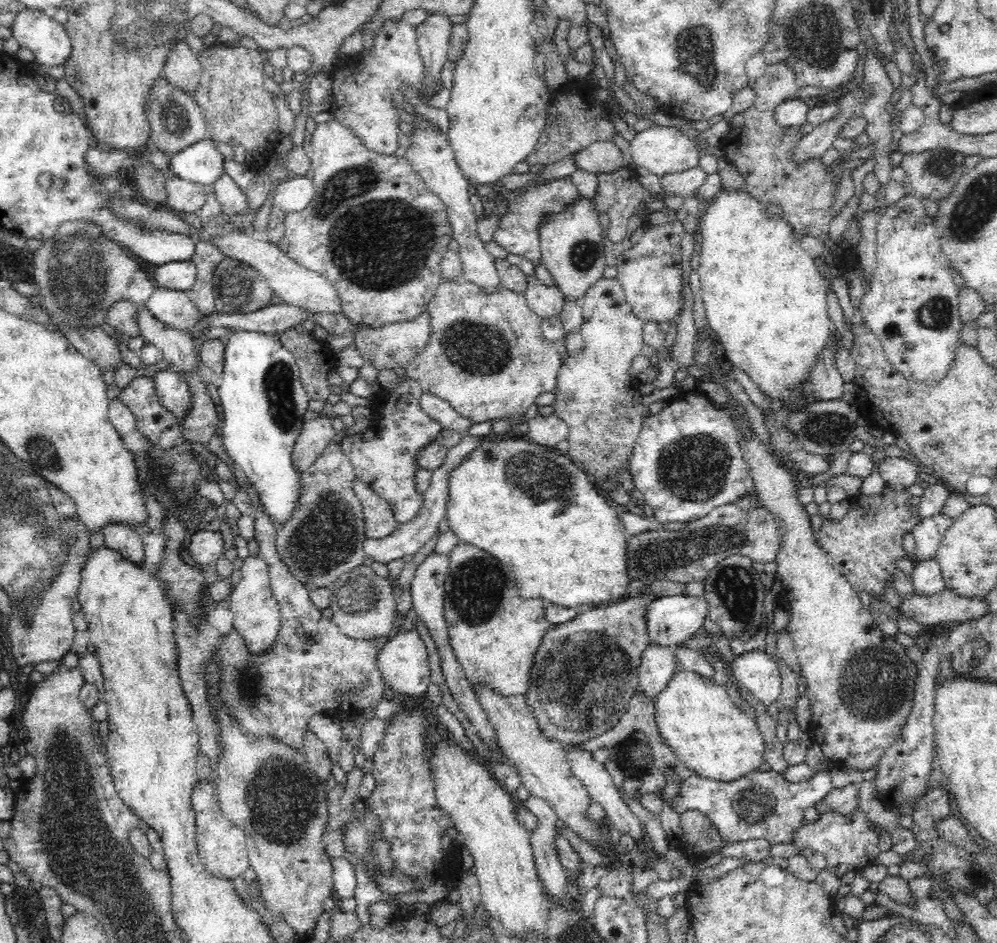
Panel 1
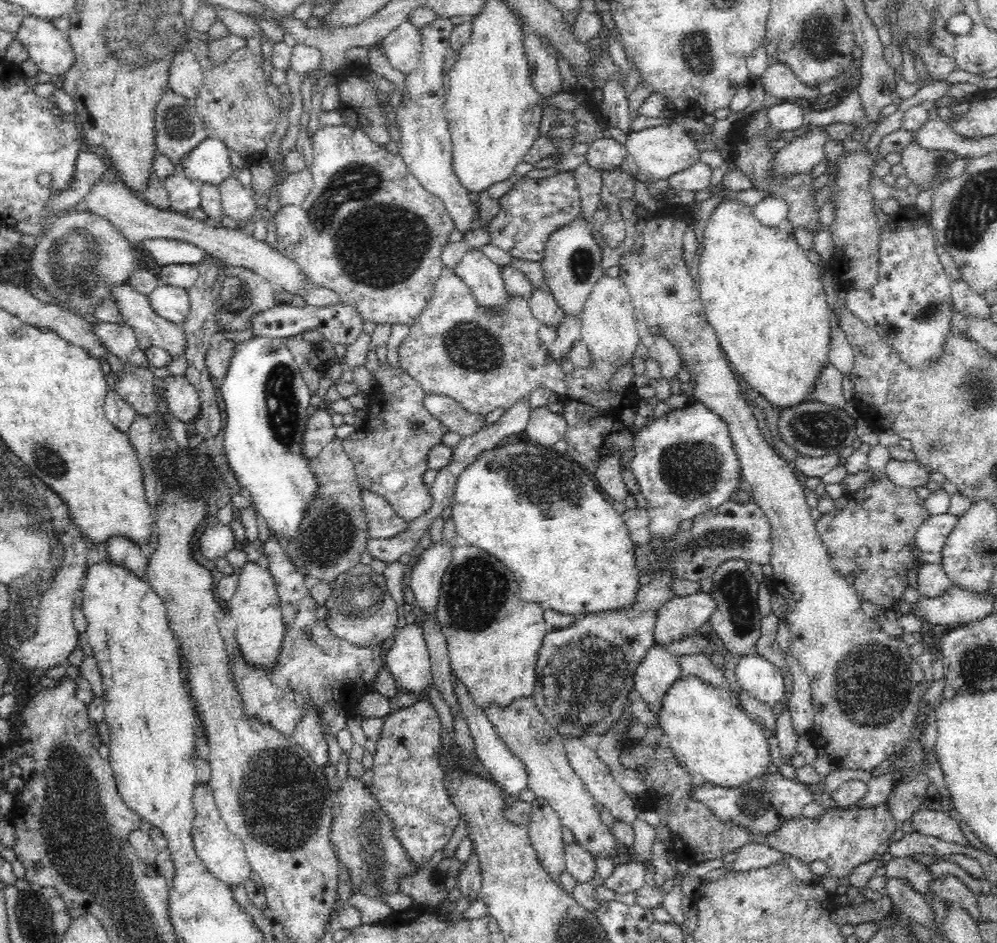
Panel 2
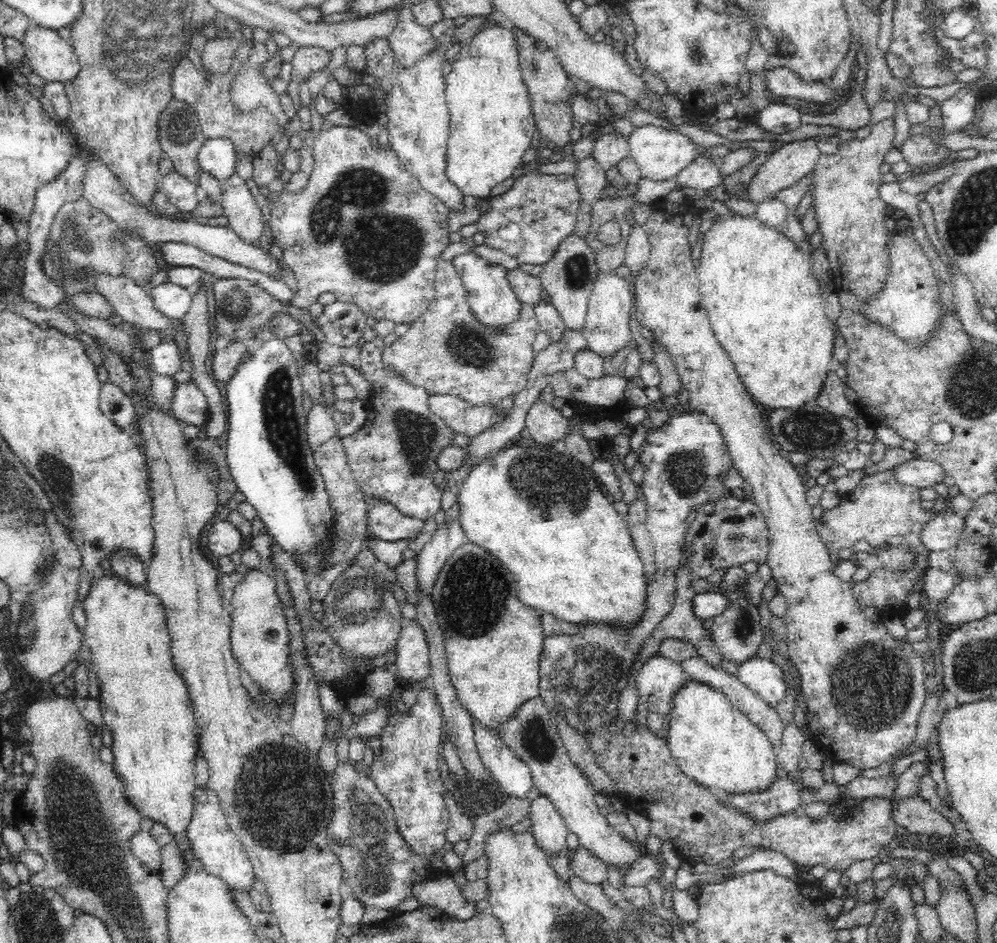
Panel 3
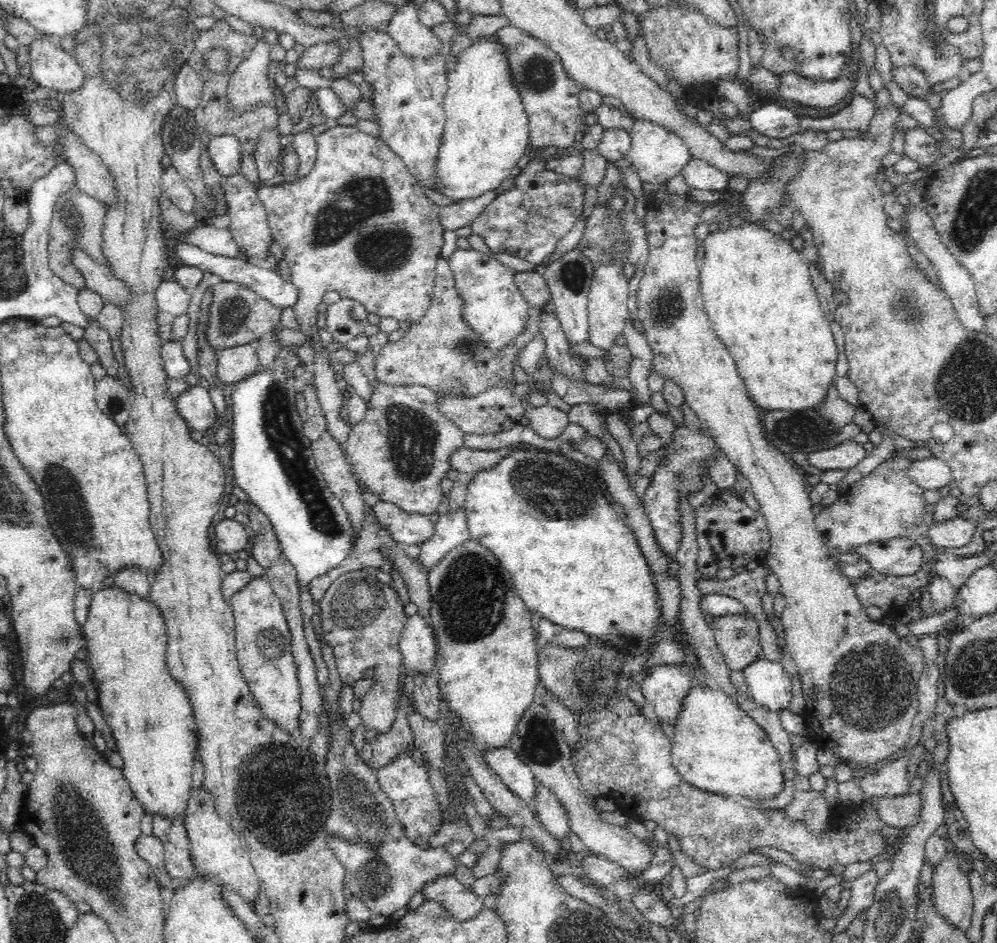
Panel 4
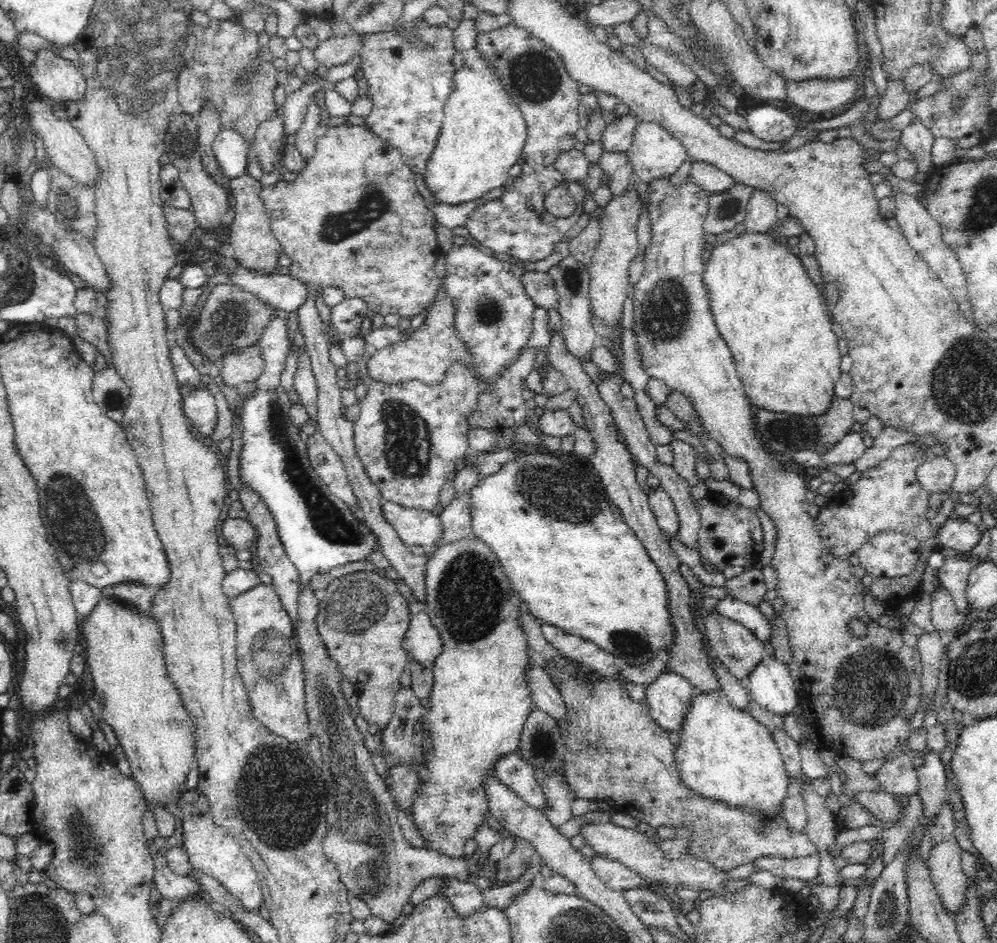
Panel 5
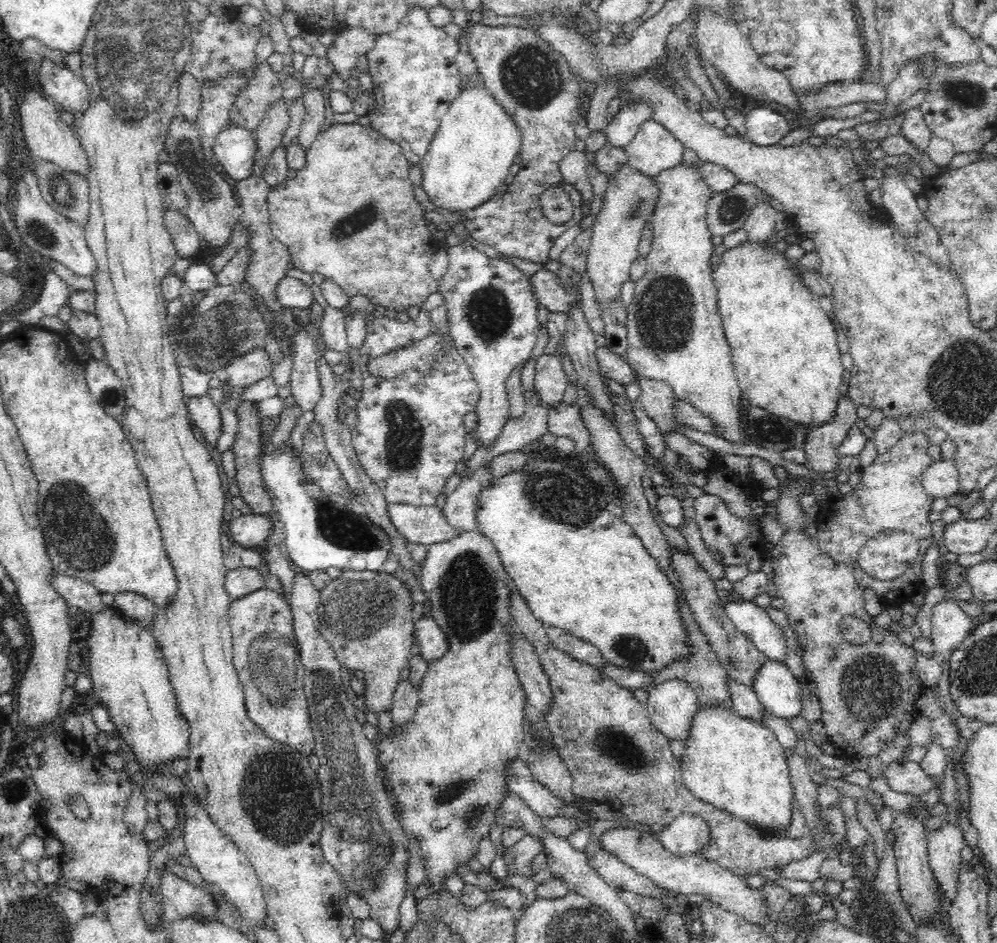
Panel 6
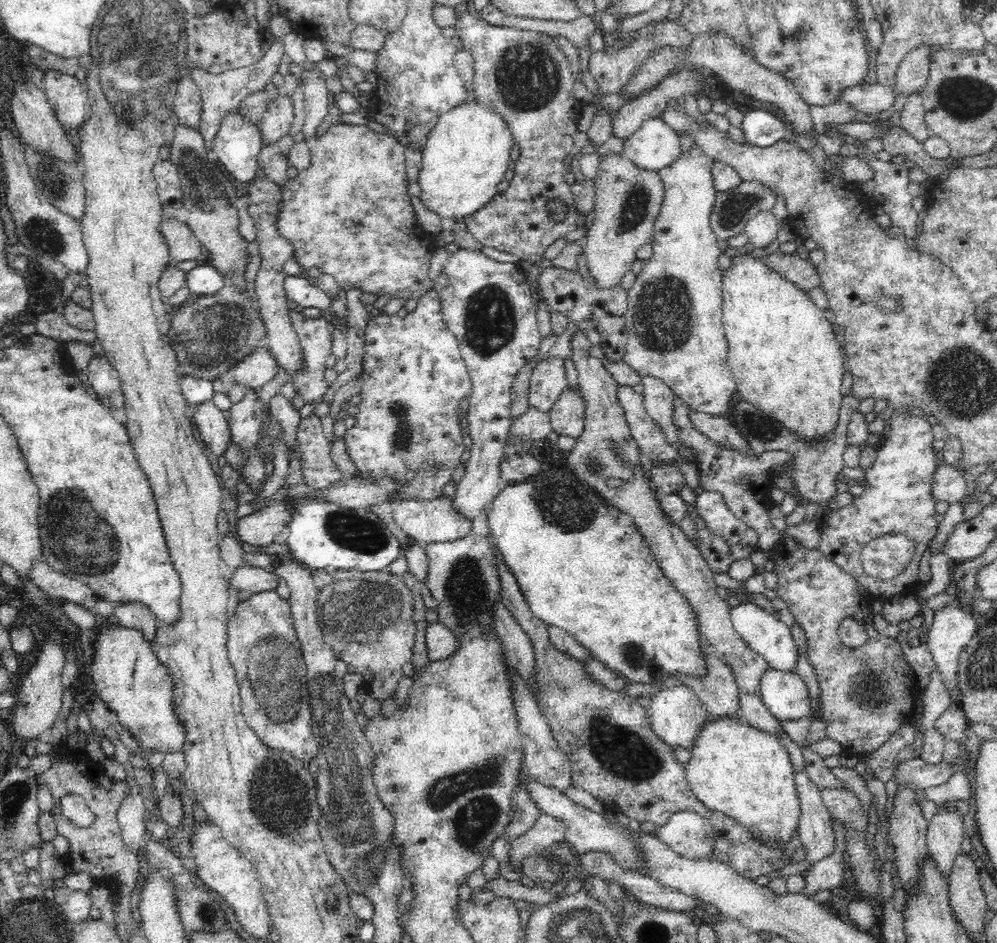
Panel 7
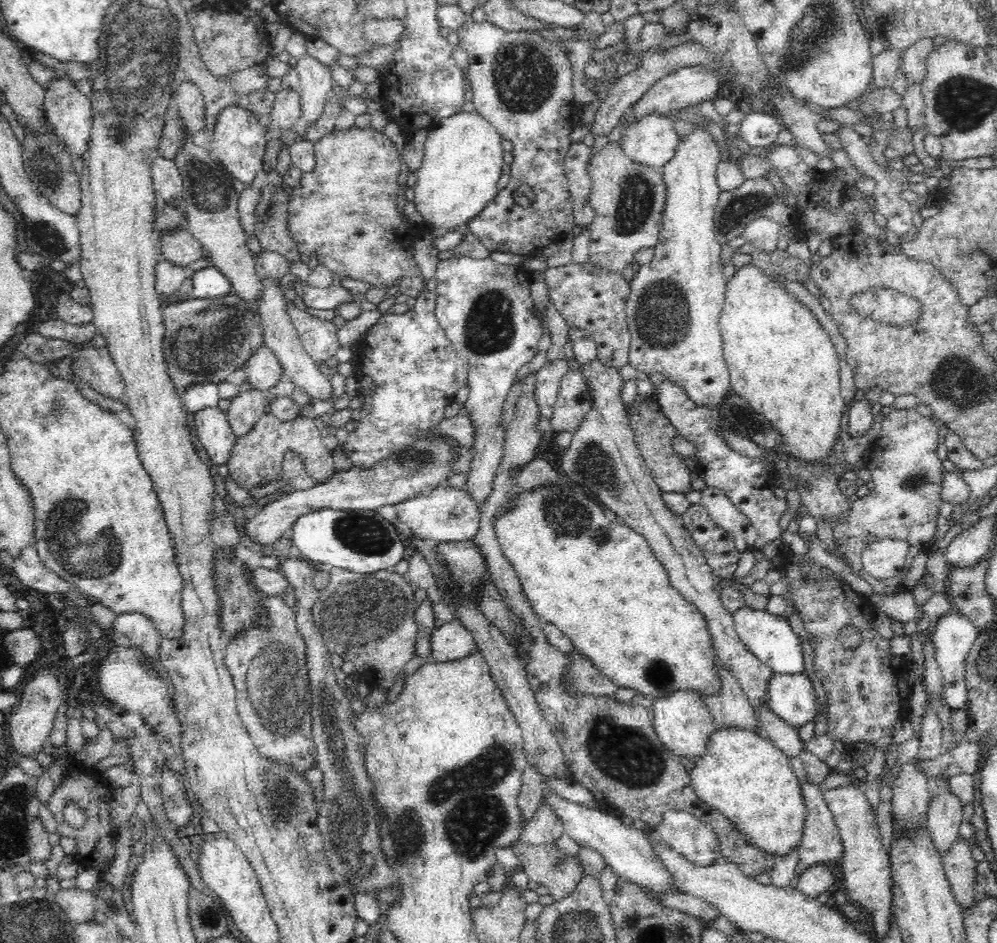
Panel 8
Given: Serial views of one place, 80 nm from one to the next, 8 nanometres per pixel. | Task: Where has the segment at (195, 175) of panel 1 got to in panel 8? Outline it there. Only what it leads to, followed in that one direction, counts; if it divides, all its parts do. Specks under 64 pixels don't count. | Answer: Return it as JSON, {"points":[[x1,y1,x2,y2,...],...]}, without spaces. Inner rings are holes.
{"points":[[237,104,225,105,217,114,216,126,213,129,212,147,216,152,217,164,227,171,232,179,252,182,257,172,263,168,264,150,266,150,266,128,254,118,248,110]]}

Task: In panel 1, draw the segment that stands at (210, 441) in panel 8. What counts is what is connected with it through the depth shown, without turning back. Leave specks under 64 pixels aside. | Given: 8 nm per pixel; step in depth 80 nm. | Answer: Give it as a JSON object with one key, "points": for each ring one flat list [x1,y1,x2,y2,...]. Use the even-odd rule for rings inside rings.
{"points":[[171,369,156,372,154,387,163,408,181,419,188,414,192,406,192,392,186,374]]}

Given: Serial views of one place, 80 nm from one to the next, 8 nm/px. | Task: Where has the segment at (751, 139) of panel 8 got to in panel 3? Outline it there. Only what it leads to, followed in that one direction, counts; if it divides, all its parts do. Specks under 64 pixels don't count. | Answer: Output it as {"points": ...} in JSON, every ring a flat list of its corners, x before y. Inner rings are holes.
{"points":[[780,99,770,103,760,112,755,114,756,124,764,130,774,133,785,133,800,128,801,112,798,109,786,105]]}

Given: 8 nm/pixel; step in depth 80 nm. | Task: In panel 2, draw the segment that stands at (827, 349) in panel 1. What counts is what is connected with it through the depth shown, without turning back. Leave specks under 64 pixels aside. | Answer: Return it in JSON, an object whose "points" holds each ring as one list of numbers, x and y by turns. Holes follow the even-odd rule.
{"points":[[830,362,824,364,823,371,820,372,819,382,815,390,811,392,810,399,813,401,824,402,828,406,842,408,853,417,856,417,857,408,853,402,848,402,843,397,844,376]]}

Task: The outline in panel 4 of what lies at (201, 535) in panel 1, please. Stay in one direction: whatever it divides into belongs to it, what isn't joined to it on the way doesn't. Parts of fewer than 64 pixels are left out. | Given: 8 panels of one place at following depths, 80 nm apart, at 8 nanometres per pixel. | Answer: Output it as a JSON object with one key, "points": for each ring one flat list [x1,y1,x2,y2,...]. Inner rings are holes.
{"points":[[223,519,213,528,215,547,221,555,248,549,251,534,248,528,234,519]]}

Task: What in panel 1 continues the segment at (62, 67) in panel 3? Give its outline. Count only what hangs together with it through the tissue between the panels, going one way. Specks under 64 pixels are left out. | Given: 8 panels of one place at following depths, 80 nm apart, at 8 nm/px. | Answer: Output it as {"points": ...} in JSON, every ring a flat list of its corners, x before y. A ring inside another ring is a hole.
{"points":[[24,7,12,22,14,38,22,48,34,52,35,62,60,66,70,56,72,45,65,26,53,20,52,13]]}

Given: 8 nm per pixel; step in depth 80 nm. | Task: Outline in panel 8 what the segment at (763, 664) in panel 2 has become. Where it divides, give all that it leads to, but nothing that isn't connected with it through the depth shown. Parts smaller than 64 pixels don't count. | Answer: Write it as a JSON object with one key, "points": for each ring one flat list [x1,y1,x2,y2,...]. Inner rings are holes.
{"points":[[802,672,791,675,774,673,768,684,767,704,792,728,804,726,817,715,814,686]]}

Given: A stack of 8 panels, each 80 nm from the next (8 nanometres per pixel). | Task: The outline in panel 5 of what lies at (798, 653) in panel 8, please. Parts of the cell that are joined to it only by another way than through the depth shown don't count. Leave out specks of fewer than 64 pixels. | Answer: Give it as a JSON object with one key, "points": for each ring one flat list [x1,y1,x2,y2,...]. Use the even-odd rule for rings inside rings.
{"points":[[729,596,718,599,716,607,722,616,732,618,732,620,746,627,746,629,750,629,761,644,764,645,767,642,772,642,767,640,771,640,770,636,773,628,764,618,758,606,746,604]]}

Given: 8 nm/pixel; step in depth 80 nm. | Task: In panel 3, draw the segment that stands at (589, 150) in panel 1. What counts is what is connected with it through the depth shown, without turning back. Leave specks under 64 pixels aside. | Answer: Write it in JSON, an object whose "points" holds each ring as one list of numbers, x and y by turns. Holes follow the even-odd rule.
{"points":[[620,133,600,134,595,140,591,155,604,171,611,172,620,160,629,156,627,137]]}

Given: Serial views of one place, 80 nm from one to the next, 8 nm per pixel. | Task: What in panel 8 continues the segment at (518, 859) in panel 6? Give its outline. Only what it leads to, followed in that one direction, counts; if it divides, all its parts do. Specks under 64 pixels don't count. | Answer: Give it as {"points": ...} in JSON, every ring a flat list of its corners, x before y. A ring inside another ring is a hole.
{"points":[[540,800,540,806,536,808,534,816,528,820,523,828,523,834,515,844,526,843,528,845,550,845,565,833,564,823,555,813,547,800]]}

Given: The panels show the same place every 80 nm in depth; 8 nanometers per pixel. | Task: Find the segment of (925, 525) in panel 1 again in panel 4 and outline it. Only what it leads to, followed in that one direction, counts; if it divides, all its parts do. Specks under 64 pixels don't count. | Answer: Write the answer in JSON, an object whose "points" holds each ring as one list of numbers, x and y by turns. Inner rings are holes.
{"points":[[956,517,932,523,927,533,936,548,962,548,972,540,977,525,974,520]]}

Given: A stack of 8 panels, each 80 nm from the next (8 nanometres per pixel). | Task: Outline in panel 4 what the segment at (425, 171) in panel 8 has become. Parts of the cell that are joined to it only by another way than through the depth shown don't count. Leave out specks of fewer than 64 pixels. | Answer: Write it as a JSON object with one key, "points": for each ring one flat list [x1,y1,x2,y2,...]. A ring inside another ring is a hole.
{"points":[[494,36,474,40,458,56,458,63,447,74,447,93,443,102,446,111,444,134,437,150,436,168,434,168,433,186,445,201,458,202,482,196,496,190,503,180,511,176,512,169,527,152,529,139,528,115,524,103,520,100,501,54,501,46,494,43]]}

